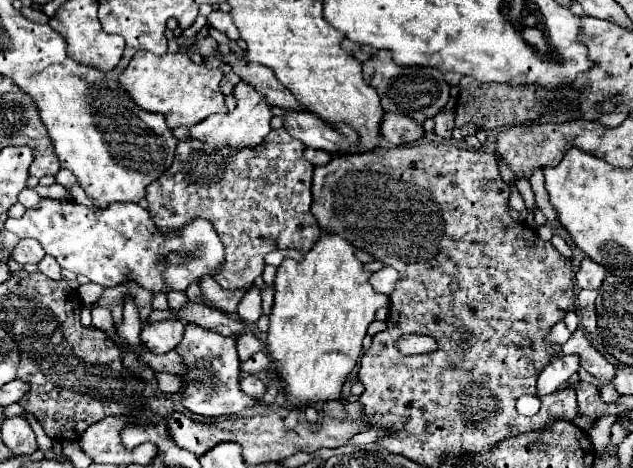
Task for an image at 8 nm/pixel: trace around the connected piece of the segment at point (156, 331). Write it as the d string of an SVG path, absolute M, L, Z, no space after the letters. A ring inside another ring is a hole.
M166 319L158 323L146 323L142 327L140 339L152 353L166 353L174 349L184 335L184 323L178 319Z

